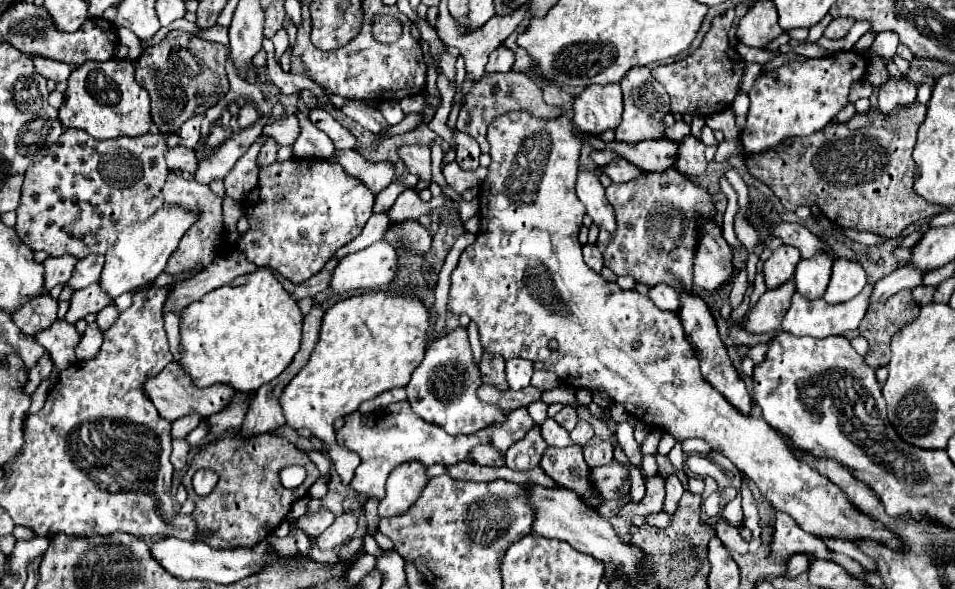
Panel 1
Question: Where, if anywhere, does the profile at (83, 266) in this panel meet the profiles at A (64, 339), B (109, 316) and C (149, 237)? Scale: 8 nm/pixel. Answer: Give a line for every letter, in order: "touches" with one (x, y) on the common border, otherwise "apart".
A: apart
B: apart
C: touches (102, 268)

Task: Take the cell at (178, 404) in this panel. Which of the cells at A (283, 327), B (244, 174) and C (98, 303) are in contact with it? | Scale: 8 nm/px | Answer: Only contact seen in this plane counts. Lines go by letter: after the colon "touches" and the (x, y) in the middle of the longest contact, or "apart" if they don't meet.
A: touches (208, 385)
B: apart
C: apart

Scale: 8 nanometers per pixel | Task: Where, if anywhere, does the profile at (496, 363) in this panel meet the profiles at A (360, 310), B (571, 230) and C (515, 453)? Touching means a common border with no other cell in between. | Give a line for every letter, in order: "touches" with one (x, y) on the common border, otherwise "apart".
A: apart
B: touches (495, 354)
C: apart

